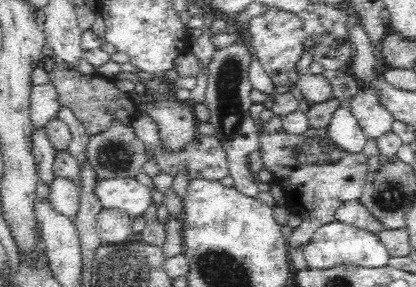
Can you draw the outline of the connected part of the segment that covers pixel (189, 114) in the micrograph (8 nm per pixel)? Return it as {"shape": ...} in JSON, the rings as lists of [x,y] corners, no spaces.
{"shape":[[[178,98],[142,101],[137,106],[143,115],[151,115],[159,126],[163,147],[173,151],[181,149],[198,133],[194,104],[189,101],[184,102]]]}

